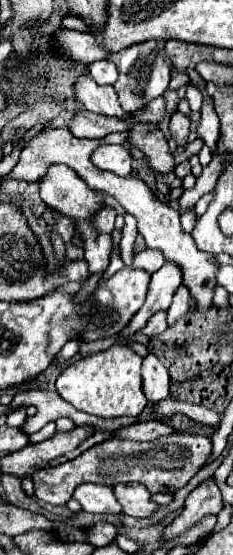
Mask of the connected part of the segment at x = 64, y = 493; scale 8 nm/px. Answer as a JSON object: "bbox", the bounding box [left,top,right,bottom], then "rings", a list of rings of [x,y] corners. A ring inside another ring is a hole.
{"bbox":[34,433,212,505],"rings":[[[174,433],[170,437],[160,437],[158,441],[132,441],[132,439],[108,439],[74,461],[44,467],[34,473],[34,495],[50,505],[66,505],[72,499],[72,493],[82,483],[98,483],[100,485],[118,485],[138,481],[146,485],[150,493],[174,493],[184,487],[206,463],[212,453],[212,443],[200,435]]]}

